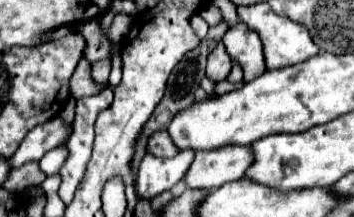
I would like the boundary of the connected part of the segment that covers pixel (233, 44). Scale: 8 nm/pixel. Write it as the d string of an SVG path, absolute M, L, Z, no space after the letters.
M237 21L237 25L227 29L227 33L223 35L223 45L225 45L227 53L235 61L239 61L239 65L243 67L243 73L245 73L247 81L257 79L259 75L265 73L261 39L243 21Z

